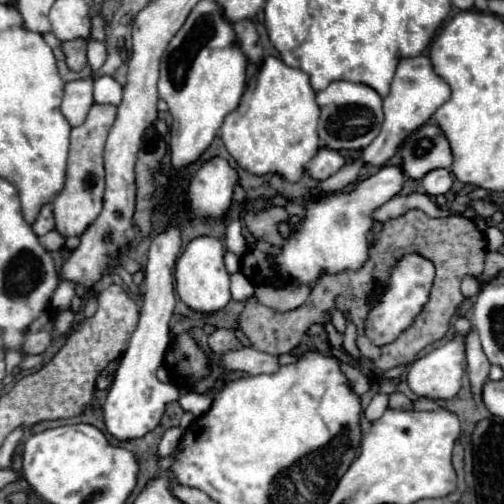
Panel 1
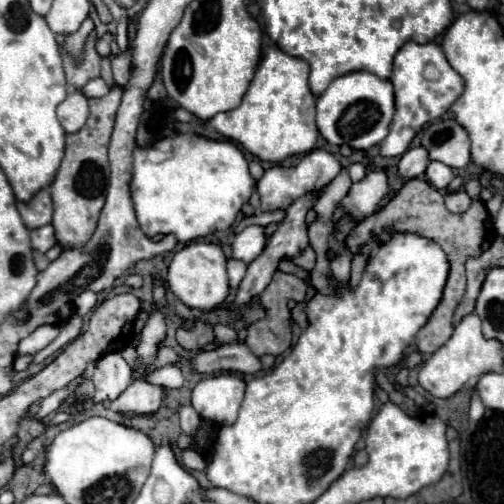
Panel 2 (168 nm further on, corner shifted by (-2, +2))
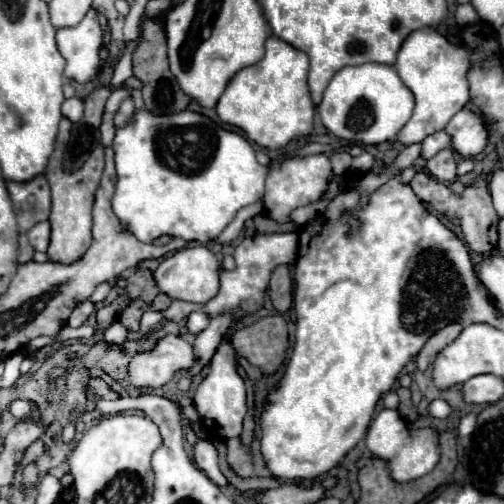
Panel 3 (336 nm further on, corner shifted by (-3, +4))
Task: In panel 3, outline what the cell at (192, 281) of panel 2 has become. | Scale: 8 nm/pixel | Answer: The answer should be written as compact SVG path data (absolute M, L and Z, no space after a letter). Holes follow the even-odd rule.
M194 244L192 248L182 248L168 256L166 260L160 262L160 266L154 272L154 280L158 288L168 294L174 300L184 300L184 302L196 302L196 304L206 304L210 302L220 288L220 262L214 252L210 252L202 244Z

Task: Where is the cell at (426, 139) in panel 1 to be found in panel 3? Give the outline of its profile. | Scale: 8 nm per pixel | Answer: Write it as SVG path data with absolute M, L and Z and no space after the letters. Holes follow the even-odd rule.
M460 110L446 124L444 132L452 140L452 150L462 158L474 158L480 154L488 142L488 132L480 116L470 110Z

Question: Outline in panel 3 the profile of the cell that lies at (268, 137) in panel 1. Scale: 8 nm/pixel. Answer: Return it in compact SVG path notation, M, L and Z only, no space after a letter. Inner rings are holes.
M270 36L264 58L240 70L228 82L216 106L220 122L240 128L248 140L268 150L282 150L294 138L310 136L314 130L314 104L310 100L306 76L308 56L284 40Z

